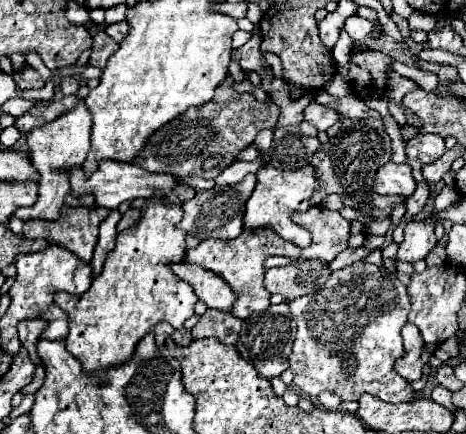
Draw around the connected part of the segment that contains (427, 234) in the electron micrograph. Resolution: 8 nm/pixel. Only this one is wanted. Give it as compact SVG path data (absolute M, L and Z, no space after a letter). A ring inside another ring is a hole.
M412 221L404 229L404 241L400 243L396 261L420 261L424 259L436 245L436 235L434 235L434 225Z

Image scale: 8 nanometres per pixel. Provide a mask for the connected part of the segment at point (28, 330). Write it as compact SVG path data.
M36 317L36 319L24 319L18 323L18 333L20 333L20 341L22 345L28 349L30 357L34 363L40 361L38 353L36 353L36 341L38 341L38 335L44 331L44 327L48 325L48 321Z

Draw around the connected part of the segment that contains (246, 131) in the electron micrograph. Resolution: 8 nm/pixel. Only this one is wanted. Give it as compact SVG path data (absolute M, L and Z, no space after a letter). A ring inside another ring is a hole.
M238 93L238 95L220 95L212 101L208 101L202 107L192 107L162 129L158 129L148 145L144 147L144 155L134 161L136 165L148 169L148 171L162 171L170 173L174 177L186 179L186 177L202 177L202 179L214 179L222 173L224 167L232 165L234 159L242 149L252 145L258 131L270 127L274 129L278 119L278 107L260 103L250 93ZM220 153L224 161L216 165L212 171L202 171L202 161L208 155Z

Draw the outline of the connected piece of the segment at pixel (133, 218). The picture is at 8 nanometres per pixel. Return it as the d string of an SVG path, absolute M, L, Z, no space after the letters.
M128 209L128 211L122 215L120 223L118 223L118 233L122 233L122 231L128 229L128 227L132 227L138 219L140 219L140 211L138 211L138 209Z

